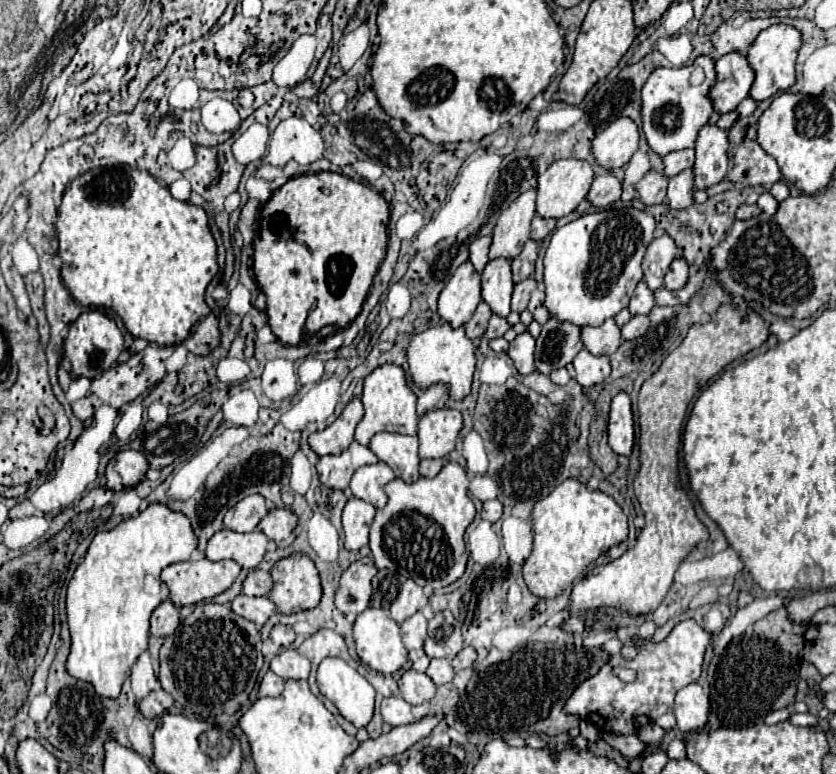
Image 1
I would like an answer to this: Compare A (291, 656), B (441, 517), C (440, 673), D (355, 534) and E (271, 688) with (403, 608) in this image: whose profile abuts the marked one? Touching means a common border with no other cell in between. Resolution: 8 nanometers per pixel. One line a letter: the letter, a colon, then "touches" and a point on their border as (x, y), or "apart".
A: apart
B: touches (417, 584)
C: apart
D: apart
E: apart

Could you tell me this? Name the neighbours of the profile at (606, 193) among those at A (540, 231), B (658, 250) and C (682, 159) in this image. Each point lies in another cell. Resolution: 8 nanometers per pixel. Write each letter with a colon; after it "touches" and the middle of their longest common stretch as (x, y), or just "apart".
A: apart
B: apart
C: apart

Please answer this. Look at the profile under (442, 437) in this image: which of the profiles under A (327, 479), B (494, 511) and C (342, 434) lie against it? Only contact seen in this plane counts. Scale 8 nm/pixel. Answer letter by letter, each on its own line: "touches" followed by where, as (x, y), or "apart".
A: apart
B: apart
C: apart

